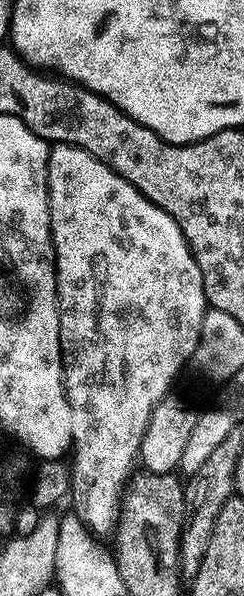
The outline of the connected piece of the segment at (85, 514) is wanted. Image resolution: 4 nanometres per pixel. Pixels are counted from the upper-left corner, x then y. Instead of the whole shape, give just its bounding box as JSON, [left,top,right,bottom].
[48,144,208,537]

